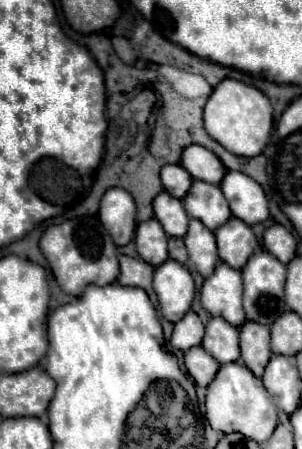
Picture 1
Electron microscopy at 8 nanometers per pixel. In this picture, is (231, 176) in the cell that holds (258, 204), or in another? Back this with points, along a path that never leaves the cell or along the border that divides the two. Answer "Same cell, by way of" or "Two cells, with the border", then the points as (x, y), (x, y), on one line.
Same cell, by way of (244, 194)

